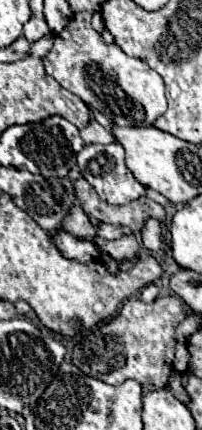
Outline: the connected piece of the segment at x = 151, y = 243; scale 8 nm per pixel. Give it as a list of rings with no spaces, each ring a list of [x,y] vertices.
[[[148,217],[142,227],[142,245],[150,251],[158,251],[162,245],[162,223],[154,217]]]

